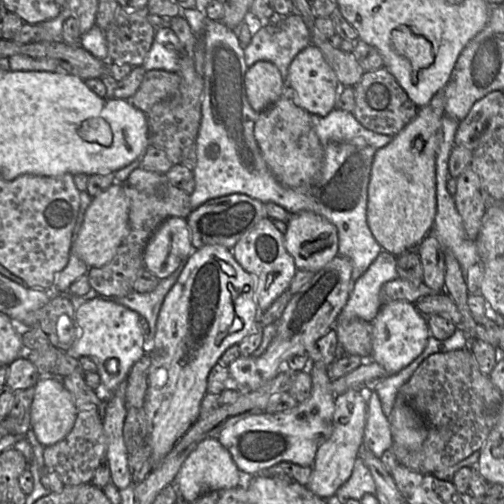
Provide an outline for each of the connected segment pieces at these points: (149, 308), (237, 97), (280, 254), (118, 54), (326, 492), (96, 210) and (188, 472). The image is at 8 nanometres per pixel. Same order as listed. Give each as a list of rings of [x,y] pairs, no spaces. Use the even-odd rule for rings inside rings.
[[[188,258],[183,260],[177,270],[169,277],[159,280],[156,288],[151,292],[138,293],[132,291],[123,297],[106,299],[112,299],[119,304],[136,311],[141,317],[144,317],[149,324],[149,334],[152,334],[153,336],[156,332],[157,318],[163,301],[173,285],[176,283],[187,259]]]
[[[195,8],[182,9],[181,16],[186,19],[192,31],[204,42],[203,77],[205,83],[201,105],[201,123],[195,141],[196,165],[192,171],[195,187],[190,195],[192,210],[215,198],[231,194],[246,194],[263,203],[279,205],[291,214],[302,211],[319,214],[337,229],[338,253],[340,256],[348,258],[352,265],[352,289],[354,283],[382,252],[381,246],[367,224],[368,185],[376,151],[391,142],[393,137],[365,128],[350,111],[335,108],[326,116],[311,114],[310,120],[324,151],[323,165],[317,177],[311,182],[298,187],[283,185],[265,162],[254,136],[254,126],[260,113],[251,107],[247,98],[245,74],[248,65],[245,62],[245,49],[241,47],[239,39],[222,21],[205,19],[205,14]]]
[[[271,219],[260,220],[243,235],[231,249],[231,252],[241,267],[256,277],[255,299],[262,312],[267,310],[283,292],[289,289],[297,268],[293,257],[285,247],[284,235],[277,229]]]
[[[118,7],[105,31],[108,59],[132,67],[142,65],[158,27],[168,21],[150,14],[147,7],[137,11]]]
[[[348,390],[335,396],[333,431],[315,454],[311,474],[306,487],[317,497],[328,499],[350,478],[355,460],[361,452],[367,415],[366,394],[358,390]]]
[[[120,183],[112,184],[108,189],[92,198],[77,238],[72,243],[75,252],[89,268],[106,265],[125,242],[129,225],[129,202]]]
[[[208,437],[202,440],[183,462],[174,483],[181,499],[193,503],[208,492],[241,486],[244,479],[244,474],[238,469],[230,452],[216,437]]]

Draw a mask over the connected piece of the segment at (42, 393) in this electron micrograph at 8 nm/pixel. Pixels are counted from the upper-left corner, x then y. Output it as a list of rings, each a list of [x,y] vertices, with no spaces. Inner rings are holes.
[[[42,376],[34,386],[31,431],[43,447],[64,439],[72,430],[78,409],[70,392],[56,377]]]

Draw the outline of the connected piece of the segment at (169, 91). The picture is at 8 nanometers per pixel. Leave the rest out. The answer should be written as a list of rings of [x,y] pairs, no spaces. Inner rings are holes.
[[[149,70],[146,71],[139,88],[129,101],[136,108],[148,113],[156,103],[173,97],[178,92],[179,85],[178,73]]]

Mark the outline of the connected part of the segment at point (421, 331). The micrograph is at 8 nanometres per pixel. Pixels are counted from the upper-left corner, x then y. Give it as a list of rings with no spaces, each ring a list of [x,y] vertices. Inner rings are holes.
[[[396,300],[383,304],[370,325],[372,330],[370,359],[383,366],[388,375],[395,374],[412,363],[423,352],[429,337],[426,315],[407,301]]]

